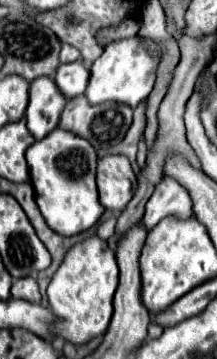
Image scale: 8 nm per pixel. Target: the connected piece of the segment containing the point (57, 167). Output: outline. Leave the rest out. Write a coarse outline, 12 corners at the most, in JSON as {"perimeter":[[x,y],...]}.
{"perimeter":[[56,128],[28,148],[46,224],[70,238],[104,214],[98,156]]}

